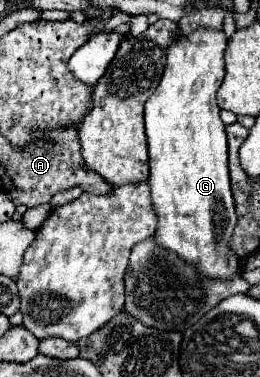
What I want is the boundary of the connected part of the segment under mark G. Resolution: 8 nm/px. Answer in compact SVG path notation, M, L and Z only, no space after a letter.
M199 29L189 39L177 39L167 51L167 67L155 93L145 103L145 131L149 141L149 187L151 203L157 215L155 243L167 251L177 253L185 265L195 267L209 279L231 279L241 273L239 257L229 247L237 215L231 195L229 169L227 169L227 137L225 125L219 119L219 105L215 101L217 89L225 77L223 53L227 39L223 31Z

